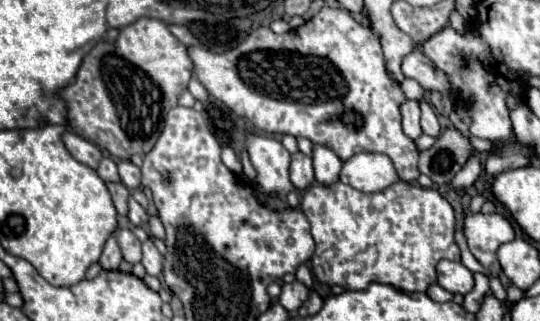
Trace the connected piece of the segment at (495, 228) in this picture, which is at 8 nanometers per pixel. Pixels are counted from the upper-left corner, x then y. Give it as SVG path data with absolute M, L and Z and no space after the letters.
M468 213L462 223L464 237L468 241L470 253L492 273L498 275L500 263L496 259L496 249L502 243L514 239L514 229L508 219L502 215L484 215L484 213Z

